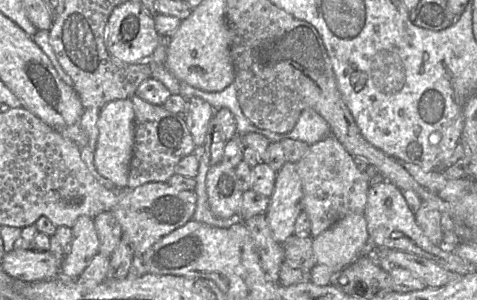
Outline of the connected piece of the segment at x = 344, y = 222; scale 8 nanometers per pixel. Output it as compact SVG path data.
M352 213L313 237L312 248L317 264L337 272L358 257L368 242L364 213Z

